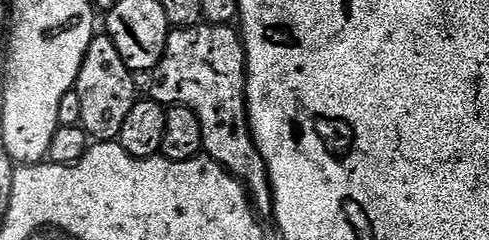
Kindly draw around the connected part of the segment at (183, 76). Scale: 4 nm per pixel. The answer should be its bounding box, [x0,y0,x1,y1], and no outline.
[151,23,272,206]

